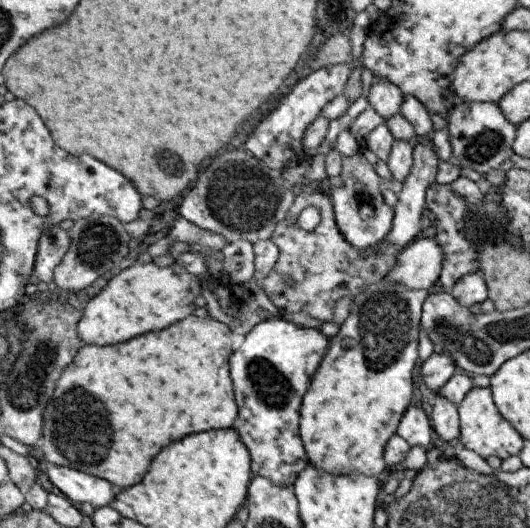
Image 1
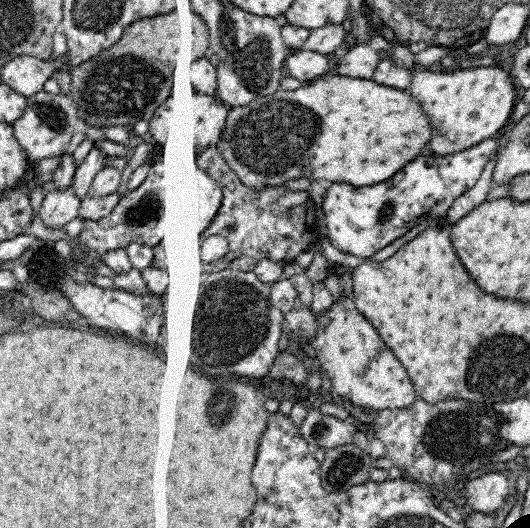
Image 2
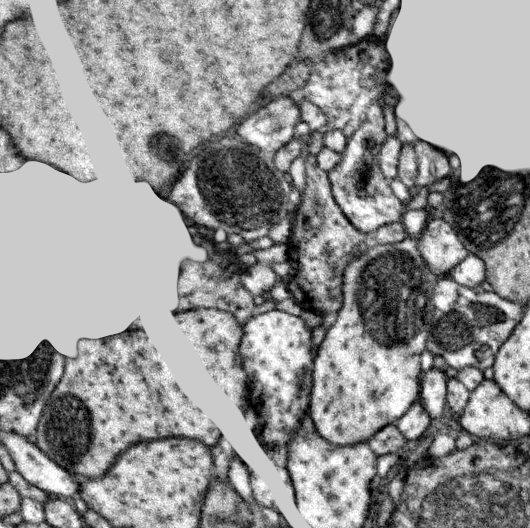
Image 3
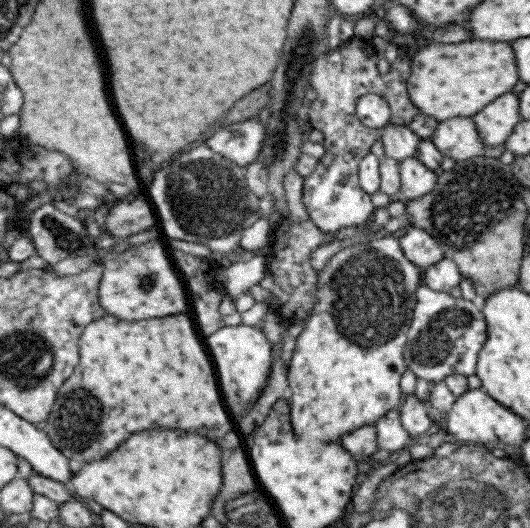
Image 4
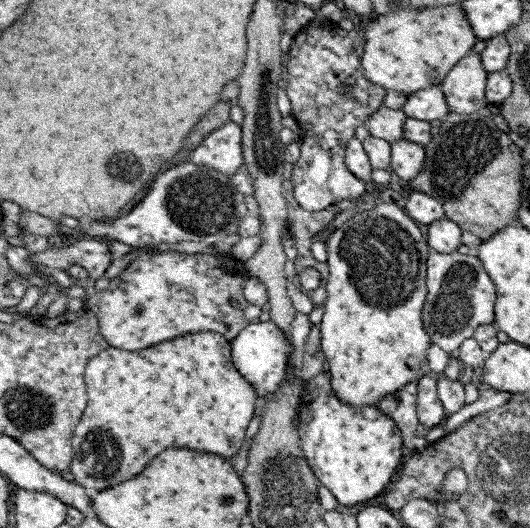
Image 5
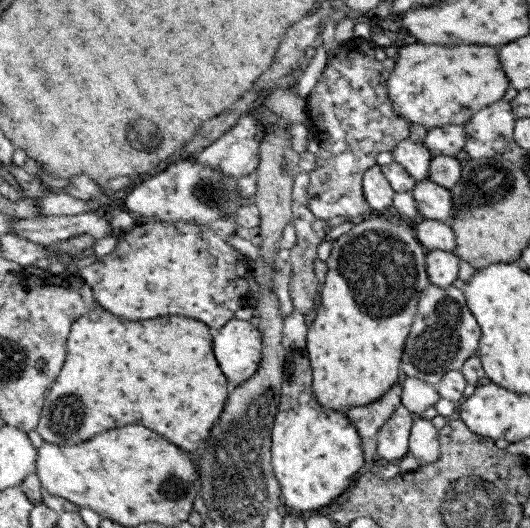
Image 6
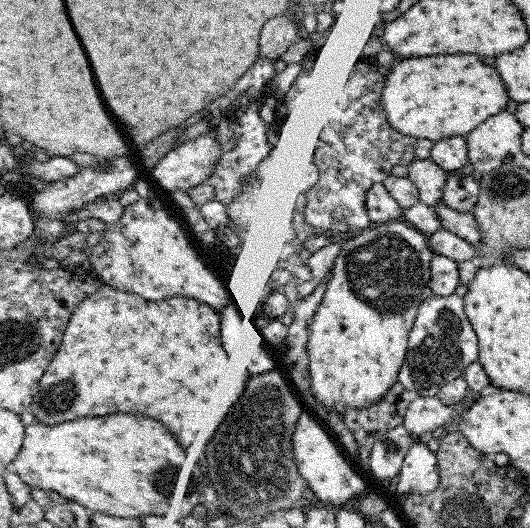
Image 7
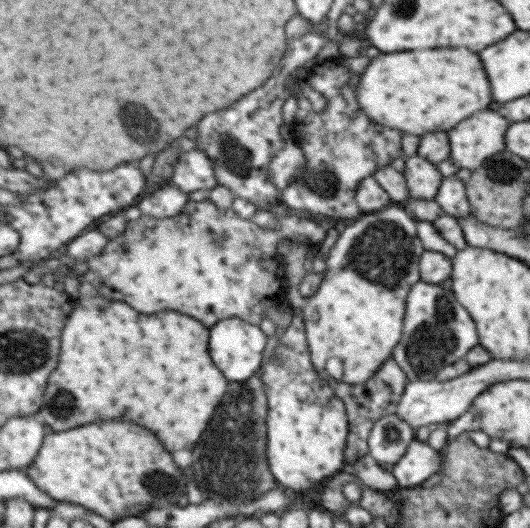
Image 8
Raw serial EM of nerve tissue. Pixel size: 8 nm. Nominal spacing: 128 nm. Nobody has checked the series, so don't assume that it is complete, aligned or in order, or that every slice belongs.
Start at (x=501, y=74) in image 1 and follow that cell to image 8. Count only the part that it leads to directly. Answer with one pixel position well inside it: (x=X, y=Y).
(x=422, y=93)

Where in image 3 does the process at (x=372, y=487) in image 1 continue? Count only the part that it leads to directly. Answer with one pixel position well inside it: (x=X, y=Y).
(x=332, y=484)

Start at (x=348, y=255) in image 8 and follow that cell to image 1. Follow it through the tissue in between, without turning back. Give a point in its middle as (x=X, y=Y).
(x=366, y=384)

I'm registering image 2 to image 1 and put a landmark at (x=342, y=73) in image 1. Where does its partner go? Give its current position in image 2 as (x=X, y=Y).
(x=48, y=274)

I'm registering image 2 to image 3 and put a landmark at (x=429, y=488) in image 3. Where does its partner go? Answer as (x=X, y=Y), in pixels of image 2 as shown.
(x=417, y=26)

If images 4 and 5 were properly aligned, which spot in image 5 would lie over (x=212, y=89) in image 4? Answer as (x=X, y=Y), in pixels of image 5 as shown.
(x=189, y=96)

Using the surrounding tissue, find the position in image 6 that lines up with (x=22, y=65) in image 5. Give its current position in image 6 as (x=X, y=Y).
(x=64, y=23)

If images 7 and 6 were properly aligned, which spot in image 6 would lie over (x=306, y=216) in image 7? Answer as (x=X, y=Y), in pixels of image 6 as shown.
(x=302, y=203)

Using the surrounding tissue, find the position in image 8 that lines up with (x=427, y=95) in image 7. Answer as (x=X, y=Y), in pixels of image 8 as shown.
(x=420, y=86)

